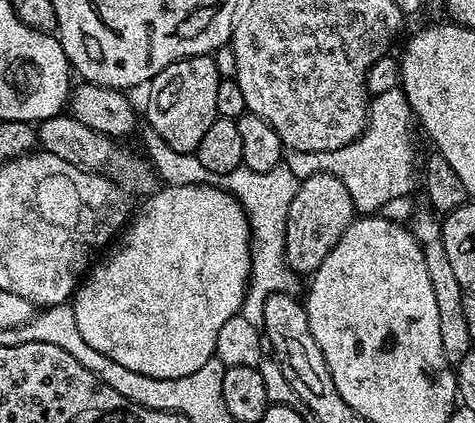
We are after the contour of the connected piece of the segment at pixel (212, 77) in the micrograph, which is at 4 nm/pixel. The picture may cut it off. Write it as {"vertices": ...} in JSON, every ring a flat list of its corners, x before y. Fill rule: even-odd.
{"vertices":[[212,55,188,56,185,60,176,60,167,66,154,80,147,85,149,101,143,108,143,116,148,127,153,128,172,150,196,153,199,141,211,122,219,119,216,112,218,89,222,80]]}

